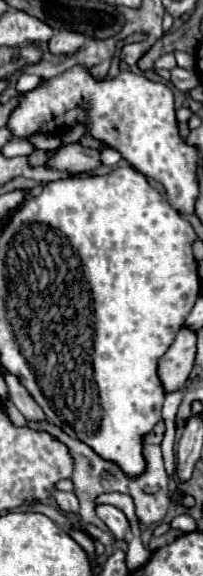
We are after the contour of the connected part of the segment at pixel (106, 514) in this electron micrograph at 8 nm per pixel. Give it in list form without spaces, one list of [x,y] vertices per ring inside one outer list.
[[[100,504],[96,508],[96,512],[98,512],[98,518],[108,526],[108,530],[112,532],[112,536],[116,540],[124,540],[126,538],[126,532],[130,530],[130,526],[128,526],[128,520],[126,520],[122,510],[118,510],[114,506],[108,506],[108,504]]]

